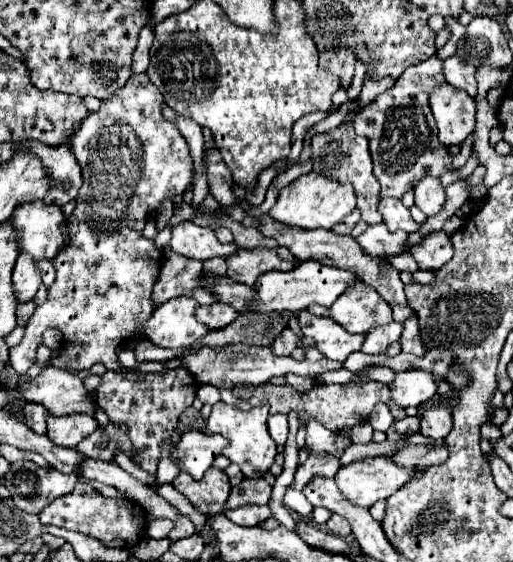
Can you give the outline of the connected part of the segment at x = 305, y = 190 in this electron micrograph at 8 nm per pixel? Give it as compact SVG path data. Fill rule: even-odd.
M310 171L306 175L300 175L296 181L292 181L280 191L276 205L270 209L270 217L292 227L332 229L332 225L344 219L354 207L356 207L356 195L348 183L338 183L316 171Z

